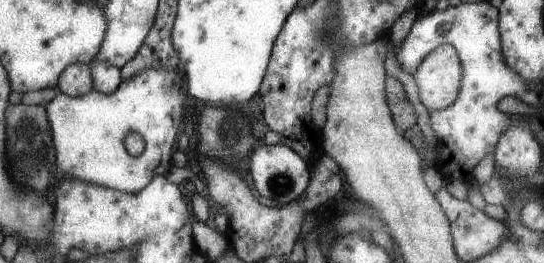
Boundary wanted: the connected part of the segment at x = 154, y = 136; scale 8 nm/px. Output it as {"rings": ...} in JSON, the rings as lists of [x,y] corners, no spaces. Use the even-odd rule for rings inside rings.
{"rings":[[[147,68],[147,70],[139,72],[139,74],[135,74],[131,80],[123,80],[120,86],[117,87],[117,90],[111,92],[111,94],[104,94],[93,89],[91,92],[83,94],[83,96],[70,97],[59,91],[59,94],[57,94],[49,104],[45,105],[53,129],[56,148],[56,170],[53,174],[55,176],[55,186],[53,186],[53,188],[57,190],[57,182],[59,182],[61,178],[69,178],[69,176],[71,176],[71,178],[85,180],[85,182],[91,182],[91,184],[99,184],[105,186],[105,188],[115,188],[121,190],[121,192],[139,192],[139,190],[143,190],[149,182],[155,179],[155,176],[167,175],[173,166],[173,146],[175,146],[175,140],[177,140],[177,134],[179,134],[179,126],[181,126],[181,122],[183,122],[183,104],[185,104],[185,98],[187,98],[187,94],[185,94],[185,80],[183,80],[181,74],[179,74],[179,76],[175,74],[175,72],[183,71],[184,70],[169,70],[169,68]],[[129,132],[137,132],[137,134],[141,134],[143,140],[145,140],[145,150],[137,157],[131,156],[125,148],[125,138],[127,138]]]}

